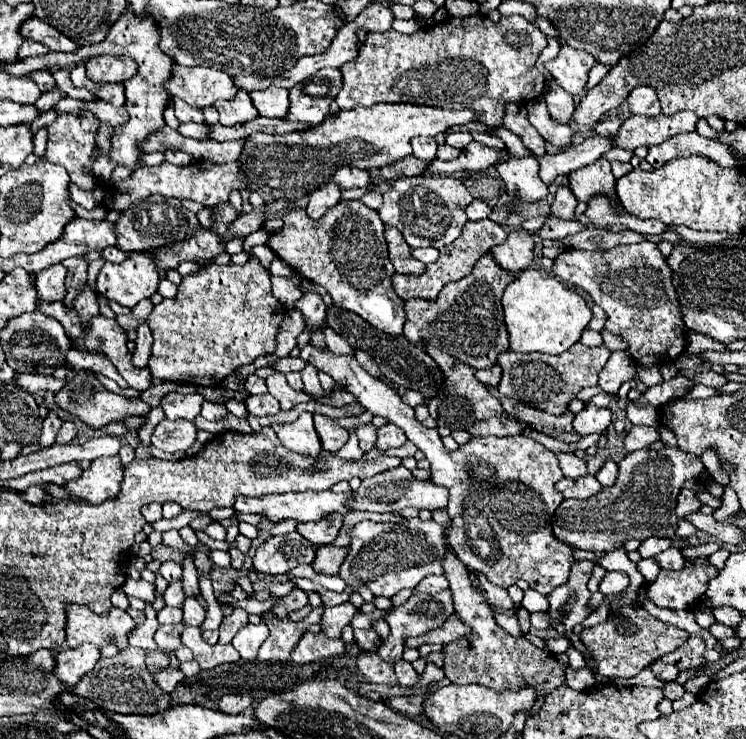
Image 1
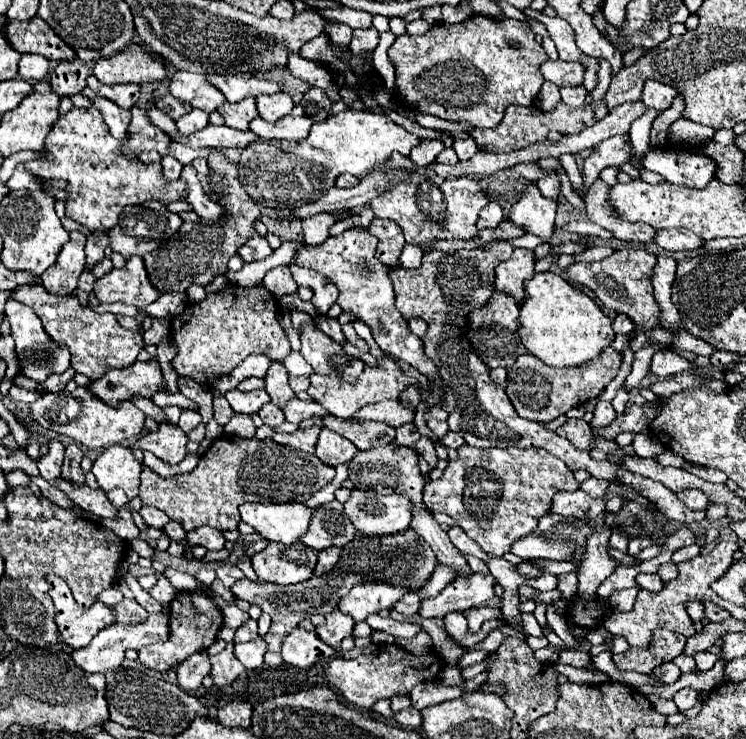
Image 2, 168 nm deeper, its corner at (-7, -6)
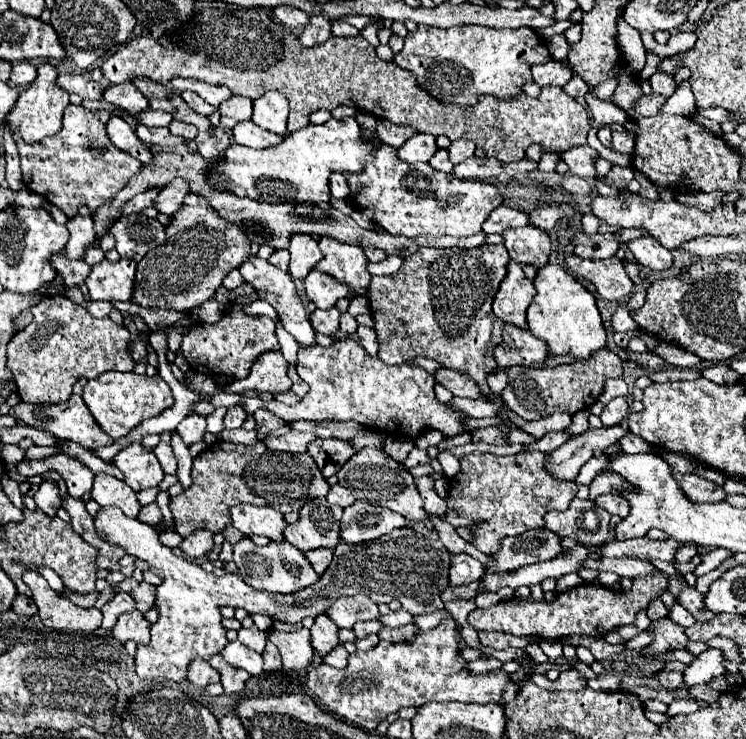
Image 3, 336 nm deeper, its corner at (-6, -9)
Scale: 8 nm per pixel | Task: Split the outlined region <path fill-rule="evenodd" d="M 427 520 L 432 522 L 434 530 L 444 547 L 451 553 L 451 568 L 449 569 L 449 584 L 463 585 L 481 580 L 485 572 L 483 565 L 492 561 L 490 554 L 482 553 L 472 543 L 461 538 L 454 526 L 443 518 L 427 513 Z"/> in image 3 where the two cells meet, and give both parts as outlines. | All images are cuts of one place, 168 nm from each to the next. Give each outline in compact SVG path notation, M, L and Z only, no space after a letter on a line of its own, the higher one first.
M427 513L427 520L432 522L434 530L438 533L438 538L442 541L442 543L444 543L444 547L448 549L451 555L466 553L470 555L470 557L478 559L482 565L486 565L492 561L490 554L478 551L472 543L461 538L458 535L456 528L452 526L451 523L444 521L443 518L437 518L436 515L430 515L430 513Z
M466 553L451 555L451 568L449 569L449 584L463 585L481 580L485 572L478 559L470 557Z

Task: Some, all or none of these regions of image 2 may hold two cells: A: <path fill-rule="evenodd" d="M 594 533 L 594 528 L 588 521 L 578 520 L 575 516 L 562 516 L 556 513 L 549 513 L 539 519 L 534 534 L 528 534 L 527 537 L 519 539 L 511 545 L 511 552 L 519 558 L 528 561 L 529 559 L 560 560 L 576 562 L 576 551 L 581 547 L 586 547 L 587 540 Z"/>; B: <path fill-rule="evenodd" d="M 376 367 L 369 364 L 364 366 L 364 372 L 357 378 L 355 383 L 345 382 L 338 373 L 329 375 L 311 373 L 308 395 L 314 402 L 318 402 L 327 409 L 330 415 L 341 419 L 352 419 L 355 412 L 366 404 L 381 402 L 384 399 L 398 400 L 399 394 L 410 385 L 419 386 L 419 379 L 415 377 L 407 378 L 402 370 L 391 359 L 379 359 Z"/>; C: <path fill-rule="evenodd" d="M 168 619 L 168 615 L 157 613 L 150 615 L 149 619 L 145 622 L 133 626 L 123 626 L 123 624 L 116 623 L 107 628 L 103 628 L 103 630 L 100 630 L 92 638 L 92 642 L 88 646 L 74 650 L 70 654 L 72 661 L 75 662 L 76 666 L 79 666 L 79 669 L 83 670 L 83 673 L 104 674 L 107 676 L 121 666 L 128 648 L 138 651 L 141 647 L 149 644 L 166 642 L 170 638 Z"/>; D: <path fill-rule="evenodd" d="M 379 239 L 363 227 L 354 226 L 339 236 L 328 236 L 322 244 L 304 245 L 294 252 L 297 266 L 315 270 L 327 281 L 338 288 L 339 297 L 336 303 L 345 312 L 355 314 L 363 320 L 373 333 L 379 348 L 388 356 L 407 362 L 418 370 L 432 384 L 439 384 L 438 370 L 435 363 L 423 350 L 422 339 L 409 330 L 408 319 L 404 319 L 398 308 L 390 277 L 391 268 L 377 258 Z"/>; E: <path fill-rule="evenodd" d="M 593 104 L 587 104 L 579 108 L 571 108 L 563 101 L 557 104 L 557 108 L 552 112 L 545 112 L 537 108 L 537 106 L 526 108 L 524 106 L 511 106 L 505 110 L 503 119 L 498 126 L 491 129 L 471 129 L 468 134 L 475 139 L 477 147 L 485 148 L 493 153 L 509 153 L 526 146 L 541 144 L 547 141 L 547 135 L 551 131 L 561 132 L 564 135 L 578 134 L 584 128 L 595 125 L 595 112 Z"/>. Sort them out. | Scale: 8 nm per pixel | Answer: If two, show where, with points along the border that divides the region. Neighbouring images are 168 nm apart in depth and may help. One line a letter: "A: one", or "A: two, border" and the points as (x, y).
A: one
B: one
C: one
D: one
E: one

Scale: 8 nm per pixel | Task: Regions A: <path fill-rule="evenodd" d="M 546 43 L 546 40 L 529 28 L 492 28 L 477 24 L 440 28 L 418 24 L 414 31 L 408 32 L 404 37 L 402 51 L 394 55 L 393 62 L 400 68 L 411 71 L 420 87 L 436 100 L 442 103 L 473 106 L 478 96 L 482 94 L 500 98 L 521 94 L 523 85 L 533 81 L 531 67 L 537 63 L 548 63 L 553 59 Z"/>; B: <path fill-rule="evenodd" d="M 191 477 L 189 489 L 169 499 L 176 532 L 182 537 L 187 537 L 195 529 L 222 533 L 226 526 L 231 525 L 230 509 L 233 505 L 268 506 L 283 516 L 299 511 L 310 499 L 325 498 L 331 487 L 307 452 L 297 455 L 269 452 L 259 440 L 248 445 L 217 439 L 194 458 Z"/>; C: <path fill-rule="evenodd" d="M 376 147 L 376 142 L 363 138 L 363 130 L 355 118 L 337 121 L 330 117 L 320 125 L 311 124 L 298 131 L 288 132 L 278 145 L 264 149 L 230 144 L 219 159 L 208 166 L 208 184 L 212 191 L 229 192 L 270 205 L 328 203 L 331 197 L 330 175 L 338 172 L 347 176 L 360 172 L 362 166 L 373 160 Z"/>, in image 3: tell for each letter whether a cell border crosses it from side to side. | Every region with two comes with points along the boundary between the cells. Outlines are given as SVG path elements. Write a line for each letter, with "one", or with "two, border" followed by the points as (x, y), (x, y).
A: one
B: one
C: one

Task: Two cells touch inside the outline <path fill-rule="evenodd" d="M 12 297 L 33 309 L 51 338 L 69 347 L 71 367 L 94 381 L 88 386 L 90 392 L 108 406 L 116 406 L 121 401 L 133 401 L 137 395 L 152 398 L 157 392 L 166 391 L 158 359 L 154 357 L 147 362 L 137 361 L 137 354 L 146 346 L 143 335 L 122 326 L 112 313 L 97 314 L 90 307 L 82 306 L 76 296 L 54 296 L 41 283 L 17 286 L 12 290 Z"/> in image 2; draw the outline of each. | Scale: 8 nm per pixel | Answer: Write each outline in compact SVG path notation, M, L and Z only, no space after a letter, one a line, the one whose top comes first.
M28 283L12 290L13 300L33 309L41 318L43 329L69 347L71 351L71 367L93 381L101 378L110 369L121 370L137 361L137 354L144 348L143 335L128 330L112 313L97 314L90 307L82 306L76 296L61 298L47 292L41 283Z
M157 358L147 362L135 361L121 370L110 369L101 378L90 384L89 390L108 406L116 406L121 401L133 401L137 395L152 398L166 385Z

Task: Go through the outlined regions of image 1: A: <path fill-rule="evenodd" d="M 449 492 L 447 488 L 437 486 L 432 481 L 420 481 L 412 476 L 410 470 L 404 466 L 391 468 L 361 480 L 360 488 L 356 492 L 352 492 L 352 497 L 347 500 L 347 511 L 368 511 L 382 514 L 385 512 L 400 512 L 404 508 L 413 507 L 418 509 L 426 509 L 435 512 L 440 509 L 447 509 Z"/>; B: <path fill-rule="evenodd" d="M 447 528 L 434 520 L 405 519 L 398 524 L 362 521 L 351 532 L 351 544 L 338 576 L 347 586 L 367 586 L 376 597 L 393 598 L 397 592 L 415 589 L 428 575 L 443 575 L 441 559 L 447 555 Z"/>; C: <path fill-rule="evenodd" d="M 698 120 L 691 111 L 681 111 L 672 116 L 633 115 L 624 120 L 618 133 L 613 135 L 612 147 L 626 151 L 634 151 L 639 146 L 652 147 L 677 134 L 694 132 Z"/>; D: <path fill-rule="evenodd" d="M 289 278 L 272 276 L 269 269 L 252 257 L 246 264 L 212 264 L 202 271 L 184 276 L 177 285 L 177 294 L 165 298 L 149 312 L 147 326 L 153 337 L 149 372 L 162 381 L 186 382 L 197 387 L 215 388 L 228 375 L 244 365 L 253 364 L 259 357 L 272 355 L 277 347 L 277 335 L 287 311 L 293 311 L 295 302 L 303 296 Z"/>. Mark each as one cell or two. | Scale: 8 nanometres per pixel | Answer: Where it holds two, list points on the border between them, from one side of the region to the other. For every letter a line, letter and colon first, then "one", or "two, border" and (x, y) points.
A: one
B: one
C: one
D: two, border (271, 275), (270, 282), (272, 286), (270, 291), (287, 310)

